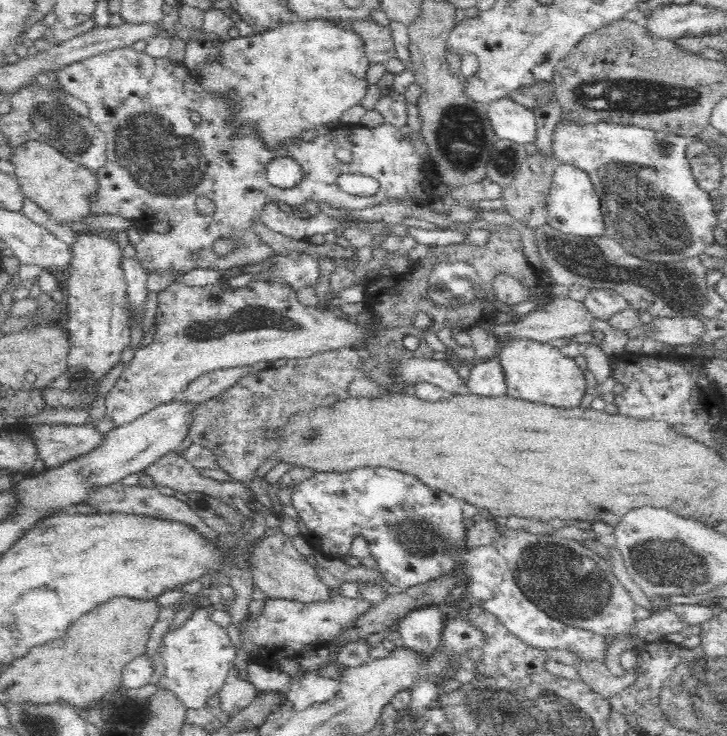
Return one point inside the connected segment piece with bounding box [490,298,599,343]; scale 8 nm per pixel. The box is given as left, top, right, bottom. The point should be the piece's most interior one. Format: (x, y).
(563, 317)

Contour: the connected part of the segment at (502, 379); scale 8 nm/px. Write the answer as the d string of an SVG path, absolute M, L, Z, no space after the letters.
M498 355L479 360L469 376L470 392L480 396L497 397L507 394L507 378Z

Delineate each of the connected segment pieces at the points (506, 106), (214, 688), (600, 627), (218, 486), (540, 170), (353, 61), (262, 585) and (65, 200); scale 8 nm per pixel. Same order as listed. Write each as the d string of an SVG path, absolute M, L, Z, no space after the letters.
M504 98L489 105L487 115L499 140L520 147L536 144L539 140L533 109L524 108L509 98Z
M205 606L195 610L192 618L182 628L168 632L159 647L165 664L164 676L158 687L174 692L188 708L200 708L224 686L228 671L236 658L236 647L228 636L226 628L210 620L210 611Z
M508 528L496 541L495 546L507 561L518 586L534 604L556 621L560 620L569 626L588 630L602 637L622 634L636 623L634 615L636 604L614 575L612 566L592 550L582 547L579 542L566 539L560 534L540 534Z
M176 452L158 460L158 463L154 464L146 474L153 478L156 486L168 487L185 494L202 492L226 501L232 496L242 496L249 501L253 500L250 492L244 488L241 482L239 484L220 483L203 477Z
M542 155L528 156L516 178L503 188L505 210L516 220L531 229L537 229L547 224L547 198L551 189L554 171L558 165L554 160L548 162Z
M310 20L308 23L293 23L288 25L282 25L279 28L273 29L272 31L264 32L263 34L250 34L249 36L236 36L231 38L228 36L227 39L216 40L214 42L215 55L210 55L208 60L190 70L190 77L196 81L196 85L206 96L211 98L217 98L221 102L225 102L227 106L227 115L225 116L224 128L228 132L232 132L232 135L236 137L241 132L248 132L248 137L256 139L262 143L262 147L270 153L278 154L283 149L288 149L293 145L298 145L304 132L310 132L310 130L316 130L318 126L328 126L328 124L335 124L340 122L342 114L348 112L350 108L354 108L356 104L360 104L360 100L364 98L366 94L367 84L367 70L370 67L368 60L366 59L364 51L364 43L360 41L360 38L356 37L354 33L348 33L342 31L336 27L332 27L330 23L326 23L326 20Z
M277 532L275 536L263 537L259 541L257 552L248 559L248 564L255 568L252 571L253 584L267 595L267 599L291 600L300 604L334 602L332 589L298 552L288 534Z
M26 140L11 154L16 178L24 196L36 202L56 222L91 216L86 197L95 189L95 173L70 160L58 148L42 140Z

